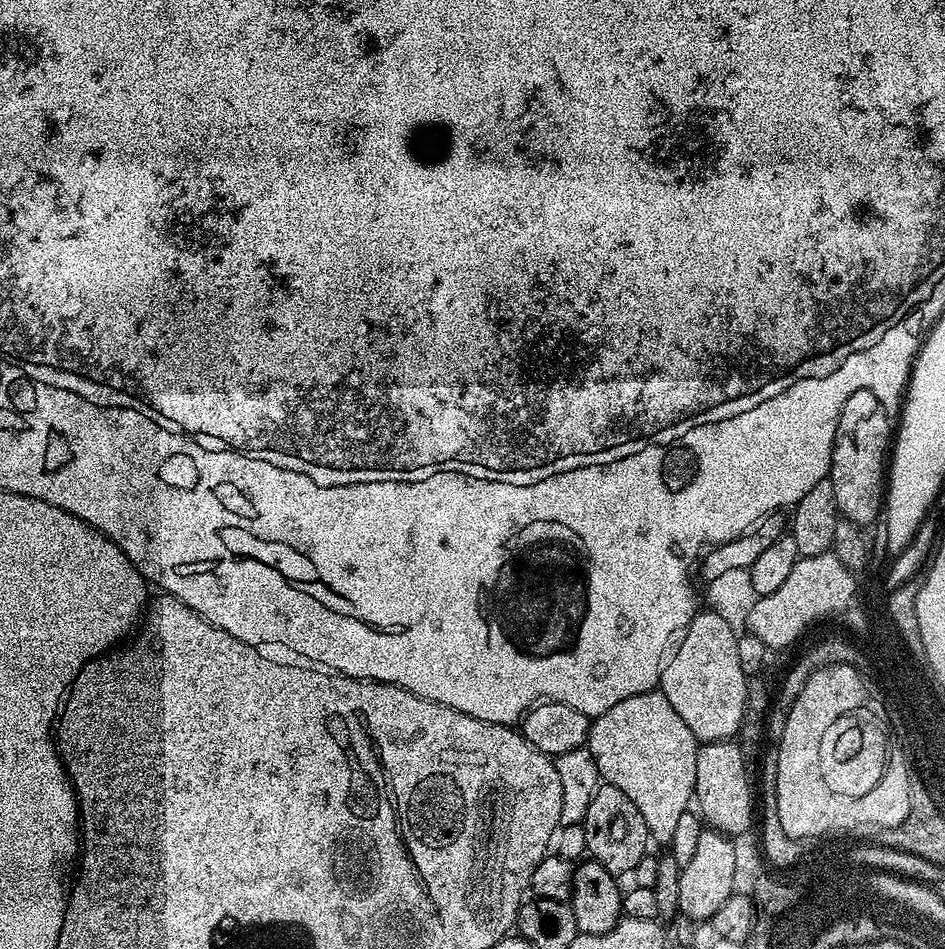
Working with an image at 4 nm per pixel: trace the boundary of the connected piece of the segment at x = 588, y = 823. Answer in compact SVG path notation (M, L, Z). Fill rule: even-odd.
M601 783L590 802L590 810L586 810L583 827L586 836L587 855L597 860L610 874L617 878L627 877L642 862L649 851L650 837L646 822L642 822L642 814L638 814L638 806L622 794L612 784Z

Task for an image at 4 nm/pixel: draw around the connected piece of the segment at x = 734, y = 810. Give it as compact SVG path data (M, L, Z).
M710 740L701 743L696 753L695 807L709 829L737 838L752 824L752 784L748 781L750 766L744 760L740 745L732 740Z

